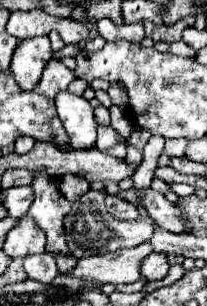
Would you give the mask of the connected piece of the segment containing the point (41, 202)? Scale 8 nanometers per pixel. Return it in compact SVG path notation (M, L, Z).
M36 171L36 179L32 183L34 189L34 203L28 209L28 213L34 217L34 221L38 223L38 227L42 227L46 231L46 253L50 255L64 255L68 257L68 243L64 237L64 217L70 215L70 201L64 199L54 183L48 179L46 173L38 173Z

